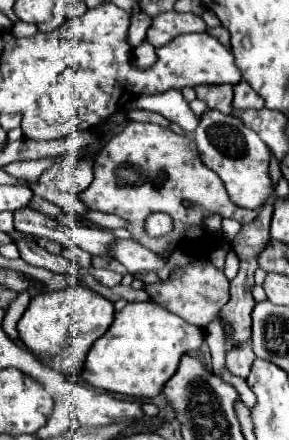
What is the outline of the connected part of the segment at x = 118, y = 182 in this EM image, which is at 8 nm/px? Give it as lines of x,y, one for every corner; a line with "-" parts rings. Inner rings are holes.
128,123
128,127
118,133
94,159
94,181
80,195
80,199
94,211
112,213
128,221
126,229
130,231
132,239
148,249
154,249
154,253
164,253
168,245
186,243
196,253
206,255
216,243
214,237
204,233
198,239
188,239
186,231
190,227
206,231
204,217
210,215
236,219
242,225
254,221
258,215
256,211
242,209
230,201
220,177
202,163
192,137
176,135
172,129
156,123
-
184,201
190,201
192,207
186,207
-
154,211
164,211
174,219
174,231
170,235
152,239
144,233
144,219

